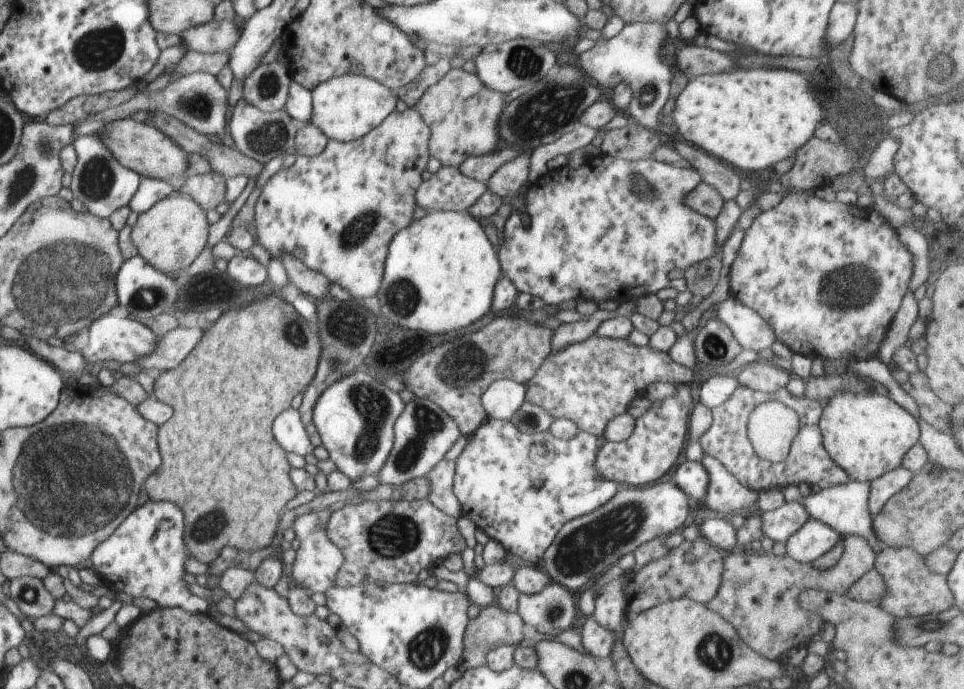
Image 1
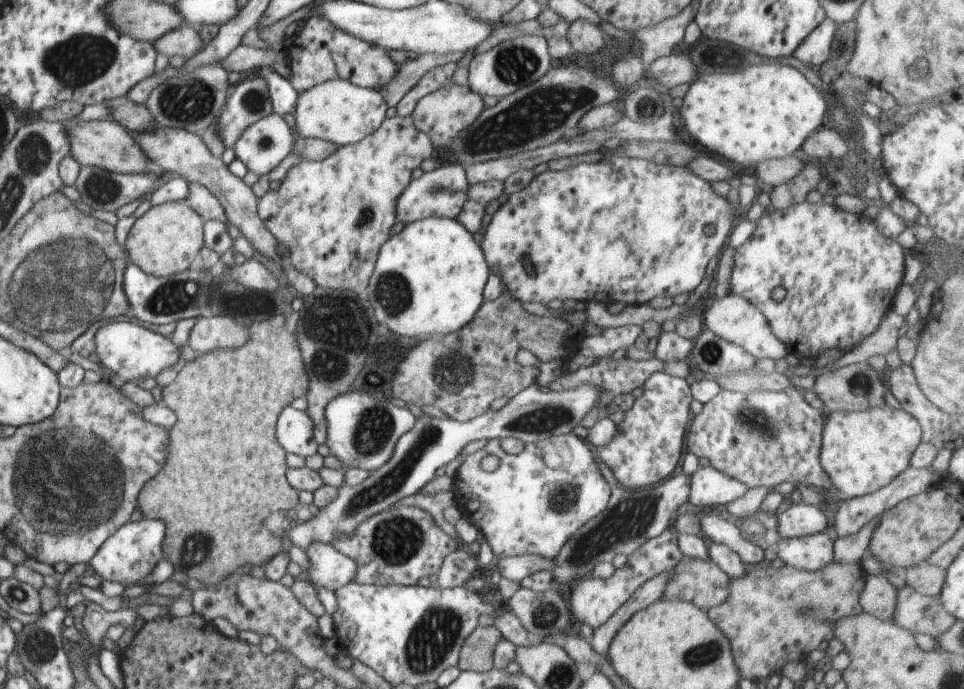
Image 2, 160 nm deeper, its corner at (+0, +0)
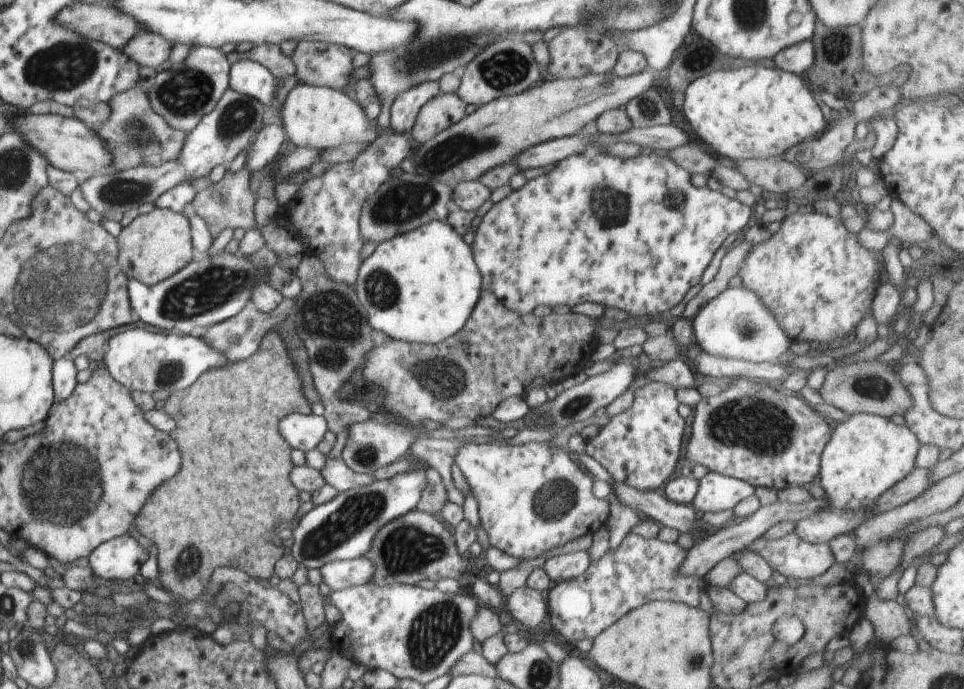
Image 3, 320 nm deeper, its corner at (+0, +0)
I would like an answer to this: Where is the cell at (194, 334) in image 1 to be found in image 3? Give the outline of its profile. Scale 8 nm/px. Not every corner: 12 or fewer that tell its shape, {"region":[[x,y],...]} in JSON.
{"region":[[283,298],[272,312],[248,304],[236,316],[196,335],[242,361],[296,305]]}

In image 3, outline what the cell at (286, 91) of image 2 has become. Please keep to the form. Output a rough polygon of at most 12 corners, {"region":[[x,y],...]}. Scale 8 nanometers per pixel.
{"region":[[248,57],[231,64],[229,88],[276,105],[277,80]]}

